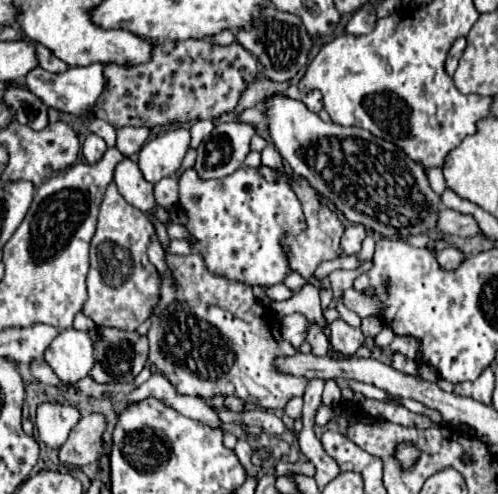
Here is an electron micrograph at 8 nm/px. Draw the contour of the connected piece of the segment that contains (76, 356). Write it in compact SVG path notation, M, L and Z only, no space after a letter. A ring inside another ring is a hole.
M67 328L53 338L43 358L63 382L79 382L93 368L93 340L87 332Z

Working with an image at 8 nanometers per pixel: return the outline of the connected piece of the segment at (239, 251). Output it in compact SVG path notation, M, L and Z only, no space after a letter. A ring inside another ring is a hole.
M241 166L221 180L201 180L189 168L179 176L179 208L187 214L185 228L195 240L191 250L199 252L215 276L269 288L293 272L287 260L289 248L283 244L283 238L303 232L307 224L301 202L285 174L269 182L259 174L259 168Z

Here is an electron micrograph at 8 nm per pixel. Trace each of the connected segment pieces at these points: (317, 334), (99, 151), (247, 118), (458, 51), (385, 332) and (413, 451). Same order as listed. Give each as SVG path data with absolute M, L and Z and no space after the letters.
M311 324L311 330L307 334L307 342L311 344L311 352L315 356L325 356L327 354L327 346L329 346L329 340L327 336L319 330L317 324Z
M89 134L87 136L87 140L83 142L83 156L85 156L85 160L89 162L89 164L95 164L103 154L105 154L105 150L107 150L107 144L105 144L105 140L101 138L101 136L97 136L97 134Z
M249 108L249 110L243 110L239 116L237 116L241 122L247 122L247 124L253 124L253 126L259 126L261 122L265 122L265 112L261 108Z
M457 38L457 40L453 42L449 54L447 54L447 60L445 60L445 72L447 72L447 74L453 74L453 72L455 72L457 62L459 62L463 50L465 50L465 38Z
M383 326L383 330L381 330L381 334L377 334L375 336L375 342L377 342L377 346L379 348L387 348L391 342L393 342L393 338L395 338L397 334L389 328L389 326Z
M408 442L398 444L395 451L397 460L405 470L407 470L408 464L412 464L412 461L416 461L416 455L420 454L419 450L417 450L417 446Z

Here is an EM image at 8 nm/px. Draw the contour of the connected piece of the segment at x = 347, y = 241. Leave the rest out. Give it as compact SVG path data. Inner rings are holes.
M361 224L349 226L341 236L341 258L351 256L351 254L357 256L359 250L361 250L363 238L365 238L365 228Z

